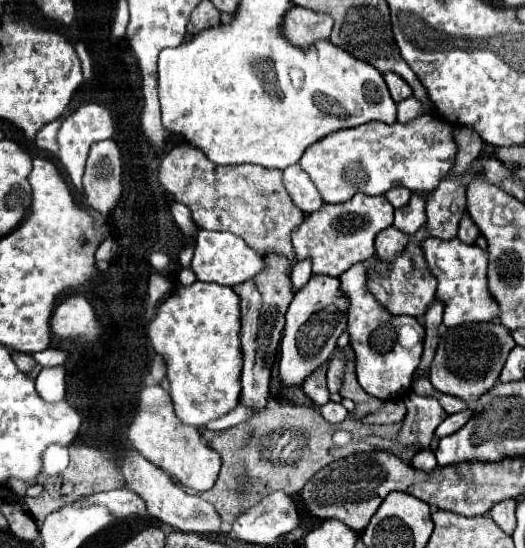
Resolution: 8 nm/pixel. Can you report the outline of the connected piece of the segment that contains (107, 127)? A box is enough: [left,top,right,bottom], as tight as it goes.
[58,102,114,190]

